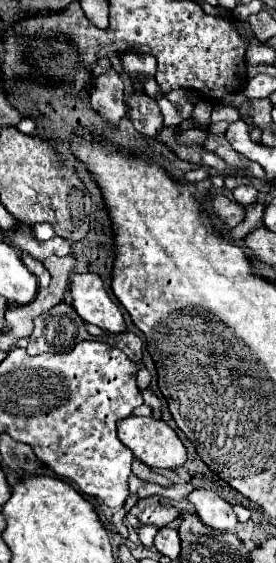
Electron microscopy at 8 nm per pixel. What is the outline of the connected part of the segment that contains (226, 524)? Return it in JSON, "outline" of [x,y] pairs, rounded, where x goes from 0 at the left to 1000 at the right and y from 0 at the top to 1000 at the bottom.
{"outline":[[[717,869],[688,876],[688,893],[710,901],[710,911],[725,922],[790,943],[833,943],[862,929],[855,911],[841,908],[841,897],[783,879],[783,872],[761,869]]]}

